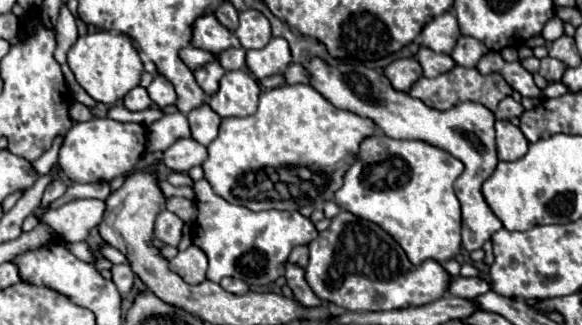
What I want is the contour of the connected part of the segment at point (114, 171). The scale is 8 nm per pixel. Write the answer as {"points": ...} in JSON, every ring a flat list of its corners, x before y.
{"points":[[93,118,89,122,73,124,59,148,57,164,73,182,109,182,127,172,143,156,145,132,147,130,141,124,123,124,111,118]]}

